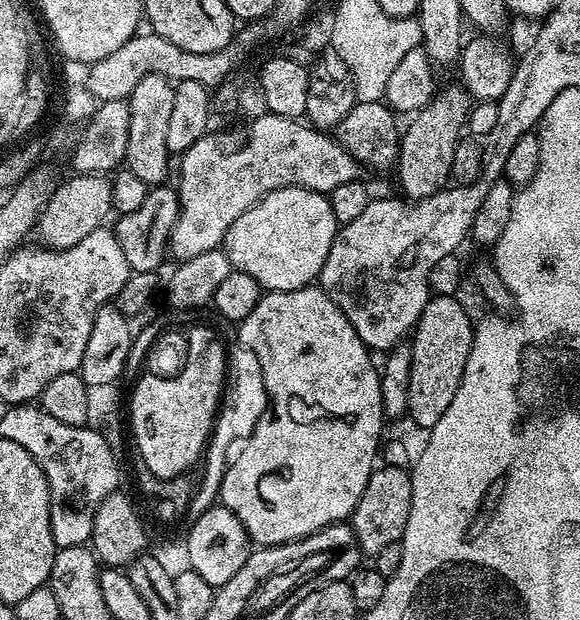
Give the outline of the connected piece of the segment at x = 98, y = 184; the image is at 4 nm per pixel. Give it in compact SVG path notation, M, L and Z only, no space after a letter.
M78 173L59 184L58 190L48 199L44 211L38 219L36 237L43 246L52 249L67 249L84 235L92 235L92 231L103 228L106 216L111 216L114 200L110 190L111 182L97 173Z

